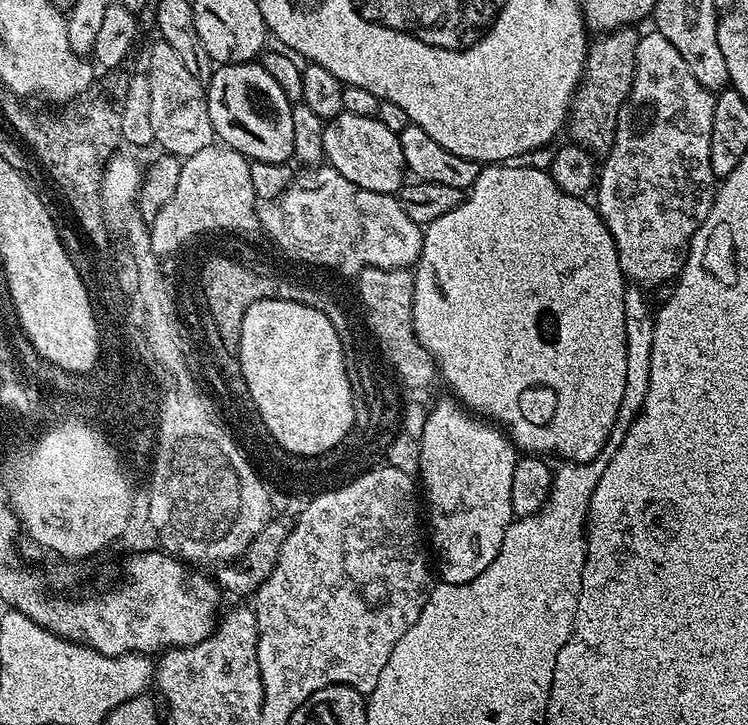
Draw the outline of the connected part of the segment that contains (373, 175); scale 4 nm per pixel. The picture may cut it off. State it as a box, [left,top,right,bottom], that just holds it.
[321,111,406,193]

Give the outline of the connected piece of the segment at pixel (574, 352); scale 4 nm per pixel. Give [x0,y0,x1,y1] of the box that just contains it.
[410,162,628,464]

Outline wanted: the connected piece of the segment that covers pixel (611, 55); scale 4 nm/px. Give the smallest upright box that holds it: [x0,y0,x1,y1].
[566,26,641,157]

